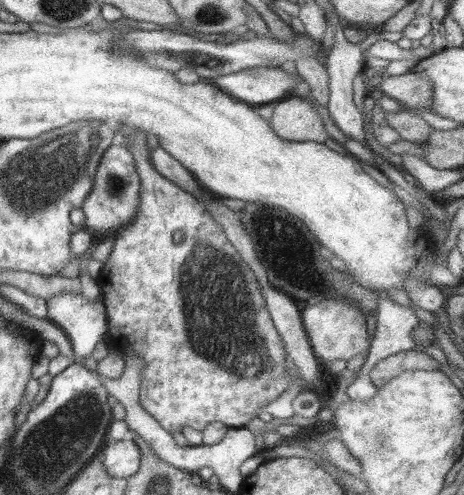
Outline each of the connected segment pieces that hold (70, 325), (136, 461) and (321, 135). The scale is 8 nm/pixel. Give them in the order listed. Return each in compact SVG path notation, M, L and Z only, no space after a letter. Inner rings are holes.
M62 292L52 295L47 301L48 318L56 323L70 338L73 351L80 358L88 358L94 352L95 346L109 332L108 315L105 306L105 295L98 295L94 301L73 292Z
M130 438L101 448L102 464L112 478L130 479L140 469L141 450Z
M291 95L286 99L275 102L274 115L269 121L270 128L274 130L274 134L282 137L284 140L292 142L304 142L311 140L317 143L324 143L328 140L329 135L326 132L324 120L320 116L320 111L316 105L309 102L308 99Z

